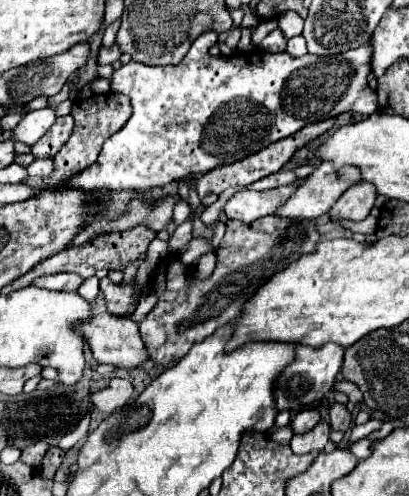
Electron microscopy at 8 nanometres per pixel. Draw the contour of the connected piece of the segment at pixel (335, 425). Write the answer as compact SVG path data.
M332 404L330 406L330 426L332 430L342 430L342 432L348 432L350 430L350 422L352 420L352 414L348 412L348 408L344 404Z

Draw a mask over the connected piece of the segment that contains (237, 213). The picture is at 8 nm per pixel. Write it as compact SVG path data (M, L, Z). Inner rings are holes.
M298 184L290 186L278 186L274 190L240 190L236 192L226 204L224 204L224 214L230 220L242 220L242 222L252 222L262 216L274 214L274 210L286 200L296 190Z

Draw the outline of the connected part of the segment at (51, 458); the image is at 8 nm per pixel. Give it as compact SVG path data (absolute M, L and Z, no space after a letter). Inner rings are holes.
M52 448L52 450L48 450L48 454L44 456L42 466L40 466L40 476L52 480L54 474L56 474L56 470L58 470L60 464L62 464L62 458L64 458L64 454L62 454L60 448Z

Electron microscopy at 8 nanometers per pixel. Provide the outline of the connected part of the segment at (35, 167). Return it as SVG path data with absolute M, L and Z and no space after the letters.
M37 158L27 167L30 176L48 176L54 168L53 158Z

